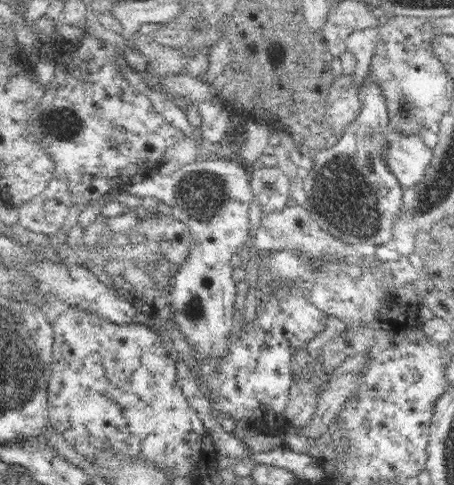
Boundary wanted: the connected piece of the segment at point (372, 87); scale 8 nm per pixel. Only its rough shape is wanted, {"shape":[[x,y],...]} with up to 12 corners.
{"shape":[[385,97],[312,158],[304,207],[367,249],[391,246],[403,188],[385,161]]}

